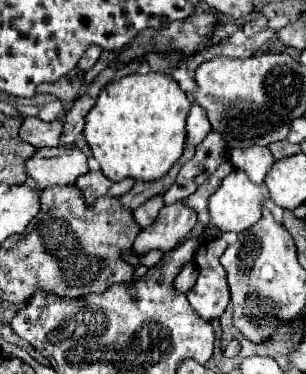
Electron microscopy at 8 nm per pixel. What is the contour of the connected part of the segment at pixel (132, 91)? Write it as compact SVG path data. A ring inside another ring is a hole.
M132 73L116 83L108 83L100 91L96 105L90 109L86 117L84 137L90 145L94 159L100 163L102 173L110 181L122 181L126 177L132 177L136 181L158 181L172 169L172 165L180 159L184 151L188 111L190 111L190 101L186 99L186 93L178 87L176 81L172 81L170 75Z

